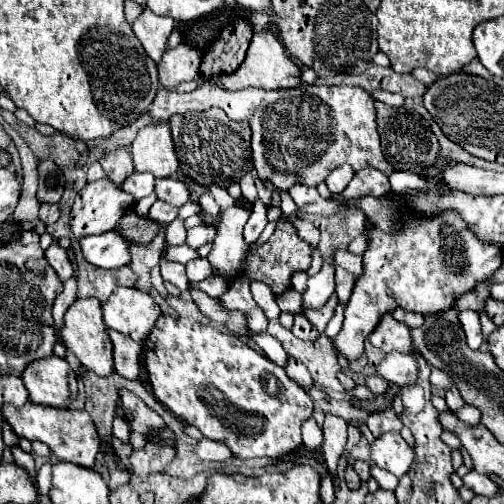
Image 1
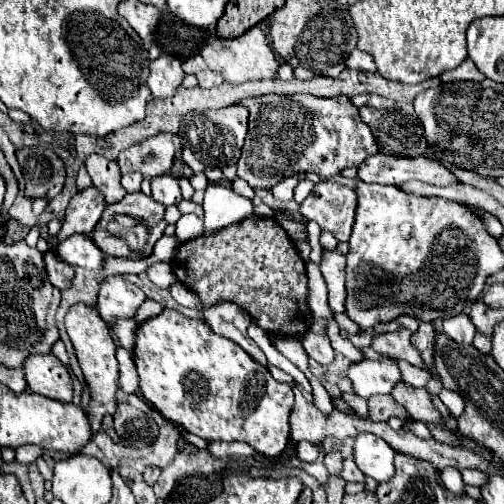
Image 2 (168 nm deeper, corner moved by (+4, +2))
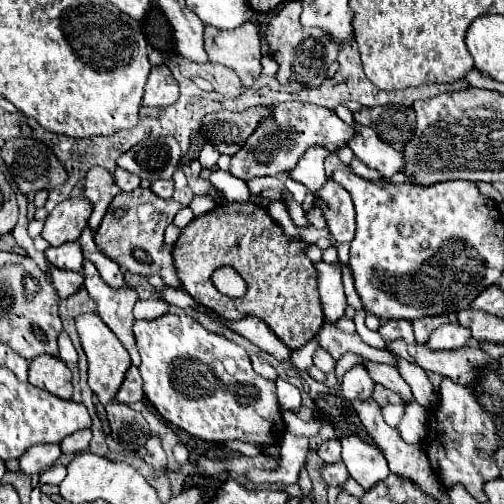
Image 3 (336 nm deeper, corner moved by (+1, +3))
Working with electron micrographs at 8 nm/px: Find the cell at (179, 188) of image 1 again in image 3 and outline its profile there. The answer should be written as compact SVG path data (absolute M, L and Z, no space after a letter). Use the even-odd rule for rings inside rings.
M158 179L158 181L150 183L150 191L156 193L158 197L162 197L162 199L170 199L172 197L172 191L174 191L174 183L172 181Z

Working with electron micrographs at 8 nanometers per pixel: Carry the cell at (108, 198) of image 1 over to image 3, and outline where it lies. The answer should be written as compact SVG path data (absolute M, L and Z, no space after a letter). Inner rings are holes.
M66 199L60 205L56 205L44 223L42 229L42 237L58 247L66 241L76 241L82 233L82 229L88 225L88 217L92 205L88 203L88 199Z

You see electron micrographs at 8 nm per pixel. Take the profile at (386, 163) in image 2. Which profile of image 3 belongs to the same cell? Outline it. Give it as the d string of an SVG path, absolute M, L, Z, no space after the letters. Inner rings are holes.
M344 105L336 107L336 115L354 129L354 137L348 141L348 147L368 167L380 171L382 175L394 175L404 167L402 155L394 151L390 145L386 145L373 129L356 123L352 119L352 113Z

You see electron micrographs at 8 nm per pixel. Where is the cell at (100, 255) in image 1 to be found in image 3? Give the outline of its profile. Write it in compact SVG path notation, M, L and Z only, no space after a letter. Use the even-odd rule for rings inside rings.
M74 241L74 243L64 243L60 247L48 247L44 251L44 257L50 265L58 267L58 269L66 269L66 271L82 271L82 261L84 261L84 255L82 255L82 249L80 249L80 243Z

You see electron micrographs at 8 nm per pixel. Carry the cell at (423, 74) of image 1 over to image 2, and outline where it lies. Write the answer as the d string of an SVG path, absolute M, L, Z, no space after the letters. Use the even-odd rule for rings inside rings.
M467 58L467 60L465 60L463 64L459 64L455 70L447 70L447 72L443 72L443 76L439 76L441 82L481 82L485 78L485 74L481 74L481 72L477 70L477 66L473 64L471 58Z

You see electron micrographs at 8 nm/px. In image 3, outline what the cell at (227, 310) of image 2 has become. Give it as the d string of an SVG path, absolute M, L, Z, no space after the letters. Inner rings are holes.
M252 355L252 365L254 365L254 371L258 373L258 375L262 375L264 379L270 379L270 381L276 381L276 369L268 363L268 361L264 361L264 359L260 359L260 355Z

